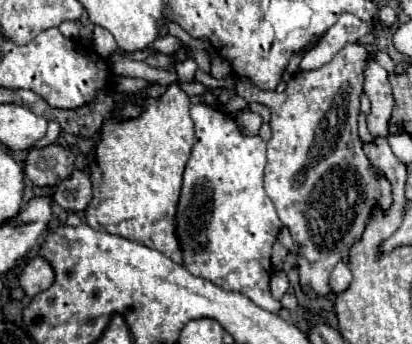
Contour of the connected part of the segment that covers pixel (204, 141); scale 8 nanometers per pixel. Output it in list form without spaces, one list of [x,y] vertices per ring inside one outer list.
[[[193,104],[191,118],[195,122],[195,144],[191,150],[191,158],[185,166],[181,196],[175,214],[175,236],[179,238],[179,246],[183,252],[183,266],[193,276],[211,280],[223,290],[241,292],[259,308],[279,314],[281,304],[271,296],[269,278],[273,270],[271,246],[277,240],[283,224],[277,216],[277,210],[273,208],[273,202],[263,190],[263,170],[267,164],[265,142],[259,136],[241,134],[231,116],[221,114],[207,104]]]

